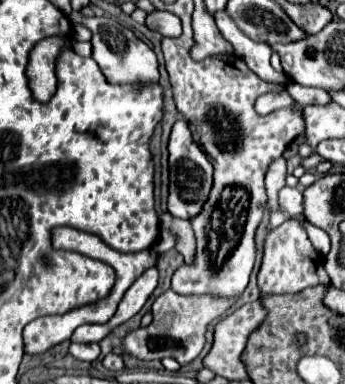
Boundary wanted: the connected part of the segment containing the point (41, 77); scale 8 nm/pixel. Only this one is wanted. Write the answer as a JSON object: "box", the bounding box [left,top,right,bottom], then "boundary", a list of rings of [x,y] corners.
{"box":[27,37,65,103],"boundary":[[[49,37],[49,39],[41,41],[37,47],[33,47],[33,51],[29,55],[27,79],[29,79],[29,87],[33,91],[33,99],[37,99],[39,103],[47,103],[57,89],[55,59],[63,45],[65,45],[65,39]]]}

